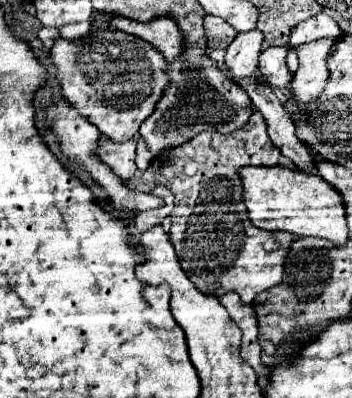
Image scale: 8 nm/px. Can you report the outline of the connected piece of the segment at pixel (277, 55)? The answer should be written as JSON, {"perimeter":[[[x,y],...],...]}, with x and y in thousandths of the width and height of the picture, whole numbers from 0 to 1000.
{"perimeter":[[[813,113],[807,118],[761,118],[739,133],[733,193],[750,198],[756,214],[790,229],[818,229],[830,183],[813,173]]]}

